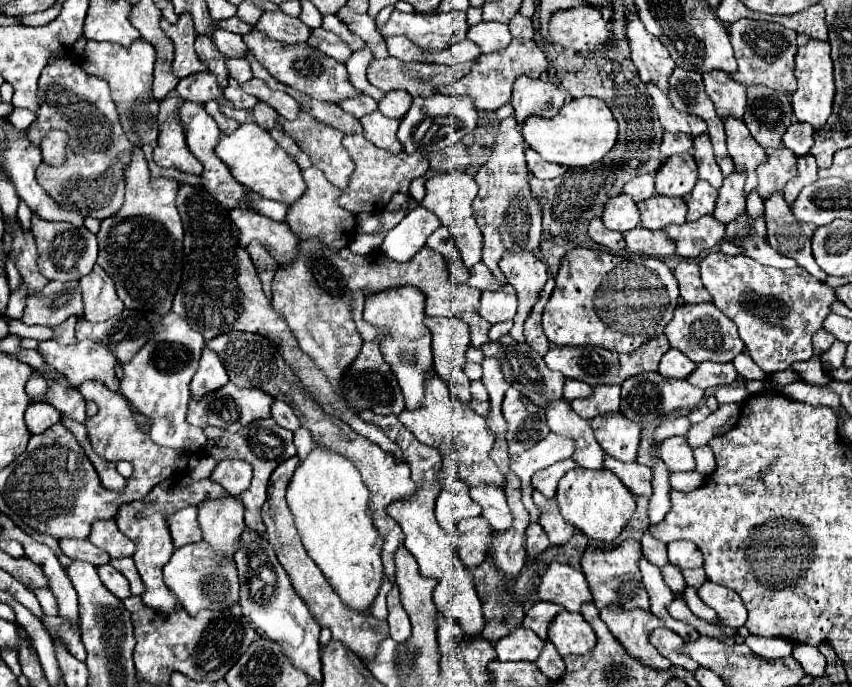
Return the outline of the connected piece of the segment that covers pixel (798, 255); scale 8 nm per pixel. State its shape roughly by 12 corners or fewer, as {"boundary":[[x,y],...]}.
{"boundary":[[783,194],[765,200],[769,242],[825,282],[811,254],[813,226]]}

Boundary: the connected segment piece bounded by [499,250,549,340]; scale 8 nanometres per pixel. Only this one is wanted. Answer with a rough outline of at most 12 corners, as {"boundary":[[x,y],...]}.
{"boundary":[[505,252],[499,268],[517,290],[509,334],[525,340],[523,322],[549,278],[537,252]]}

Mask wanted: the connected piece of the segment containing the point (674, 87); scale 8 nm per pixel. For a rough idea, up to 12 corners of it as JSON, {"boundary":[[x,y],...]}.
{"boundary":[[675,68],[669,100],[703,118],[723,176],[733,172],[723,122],[705,94],[703,78]]}

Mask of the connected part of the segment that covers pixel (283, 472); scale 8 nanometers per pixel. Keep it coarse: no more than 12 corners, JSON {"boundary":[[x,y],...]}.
{"boundary":[[299,458],[271,474],[265,536],[321,628],[367,664],[385,620],[345,606],[309,558],[285,500]]}

